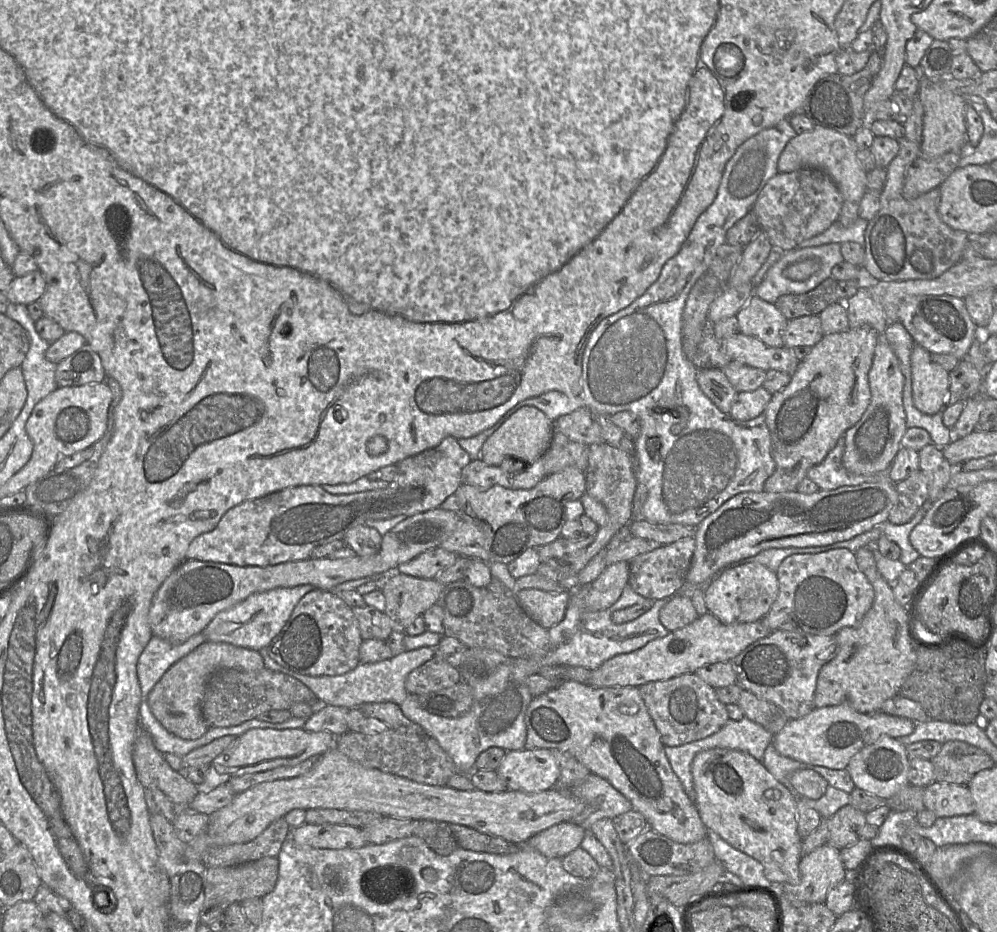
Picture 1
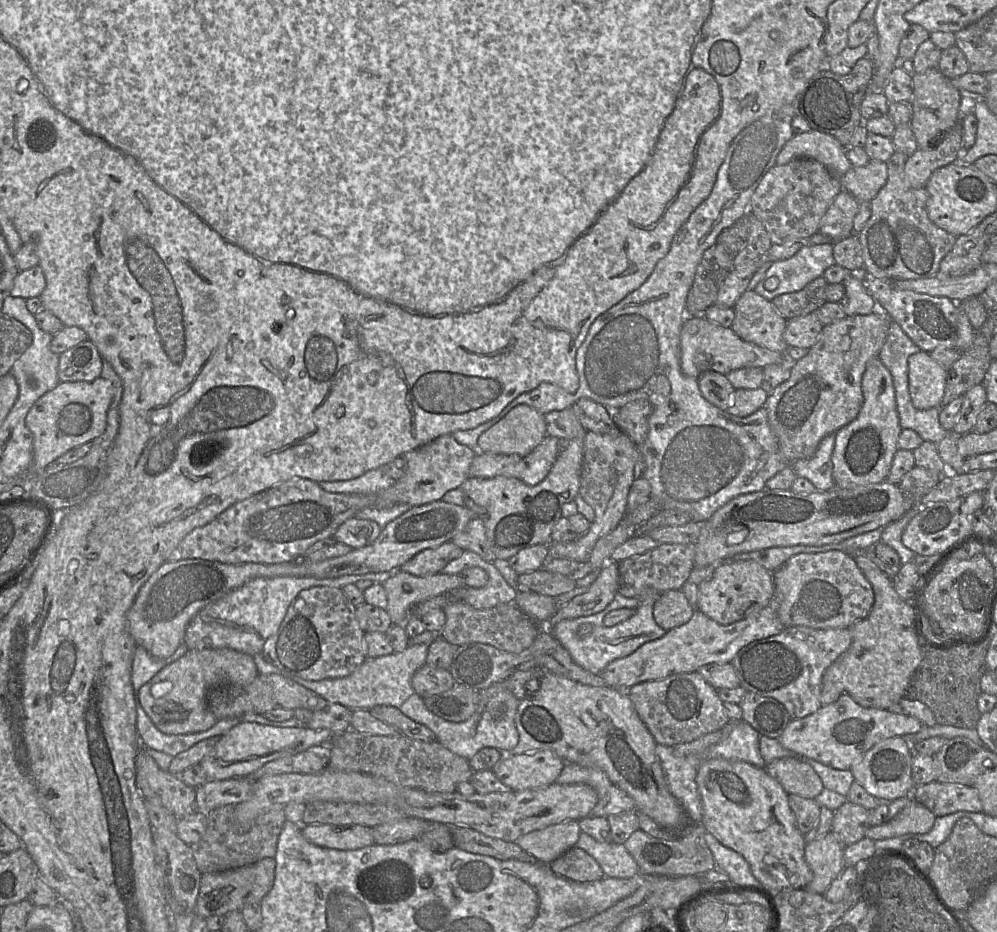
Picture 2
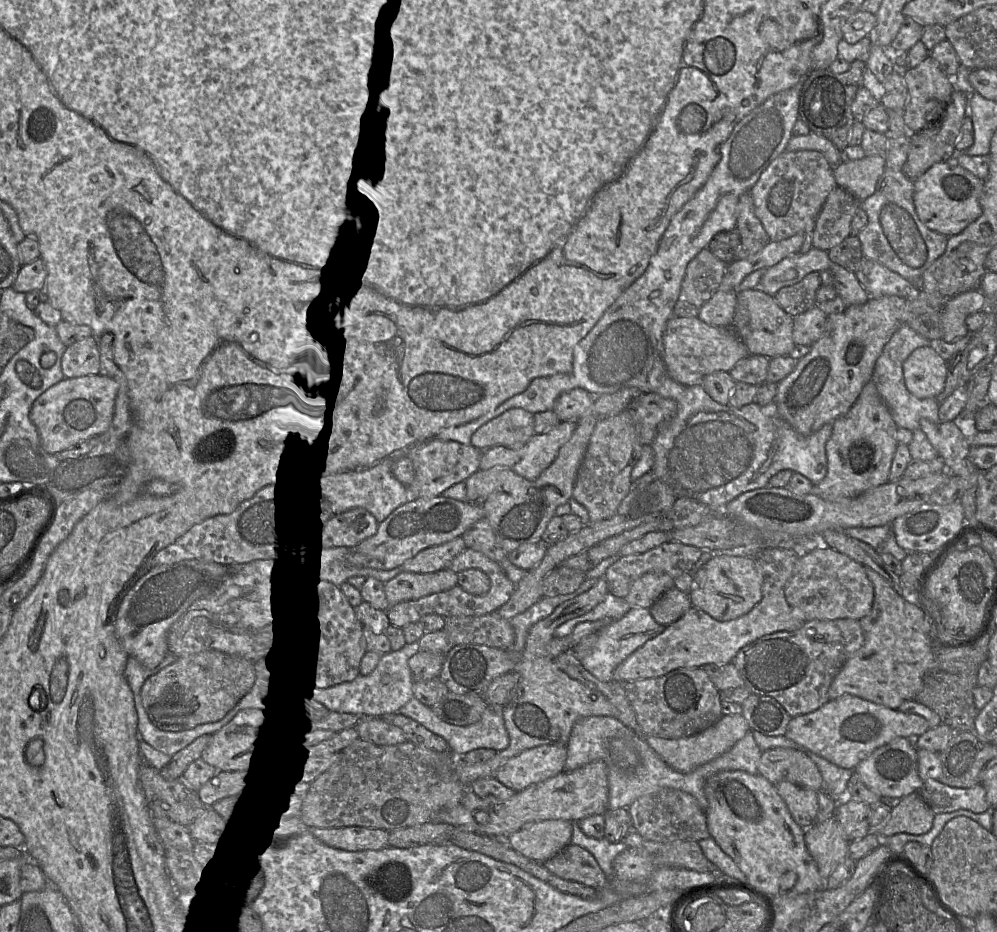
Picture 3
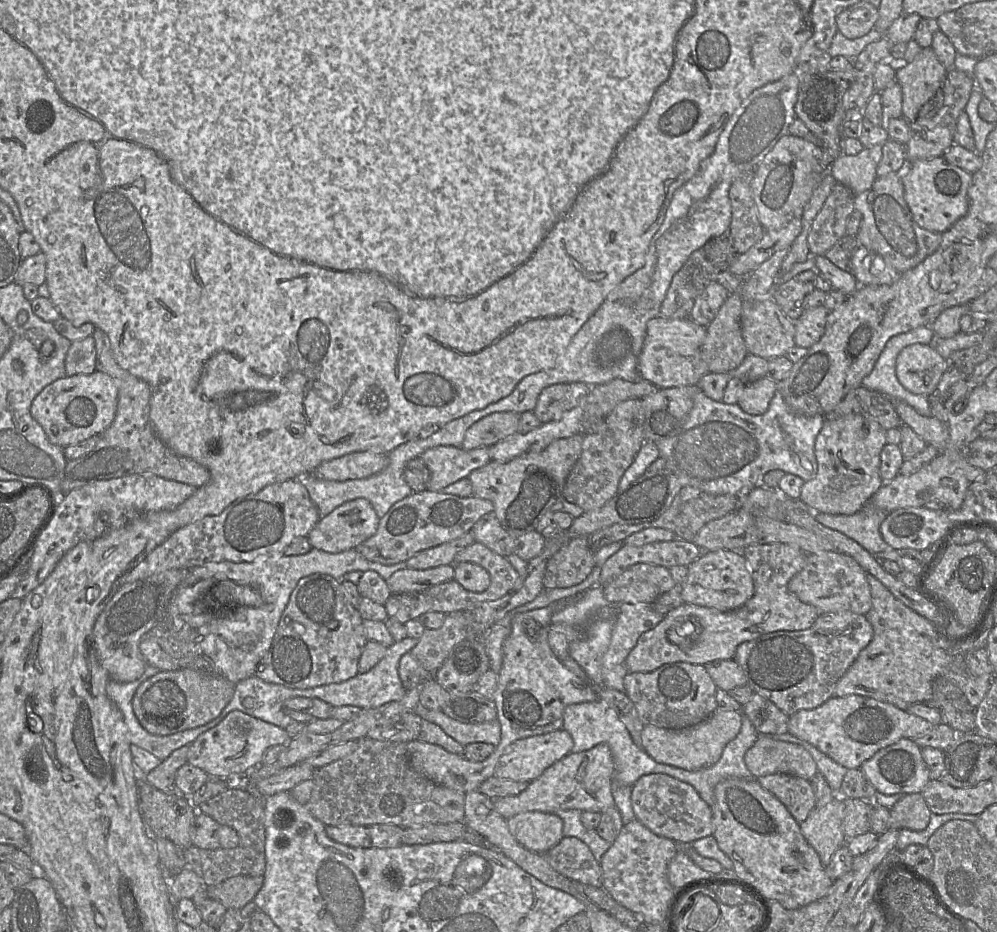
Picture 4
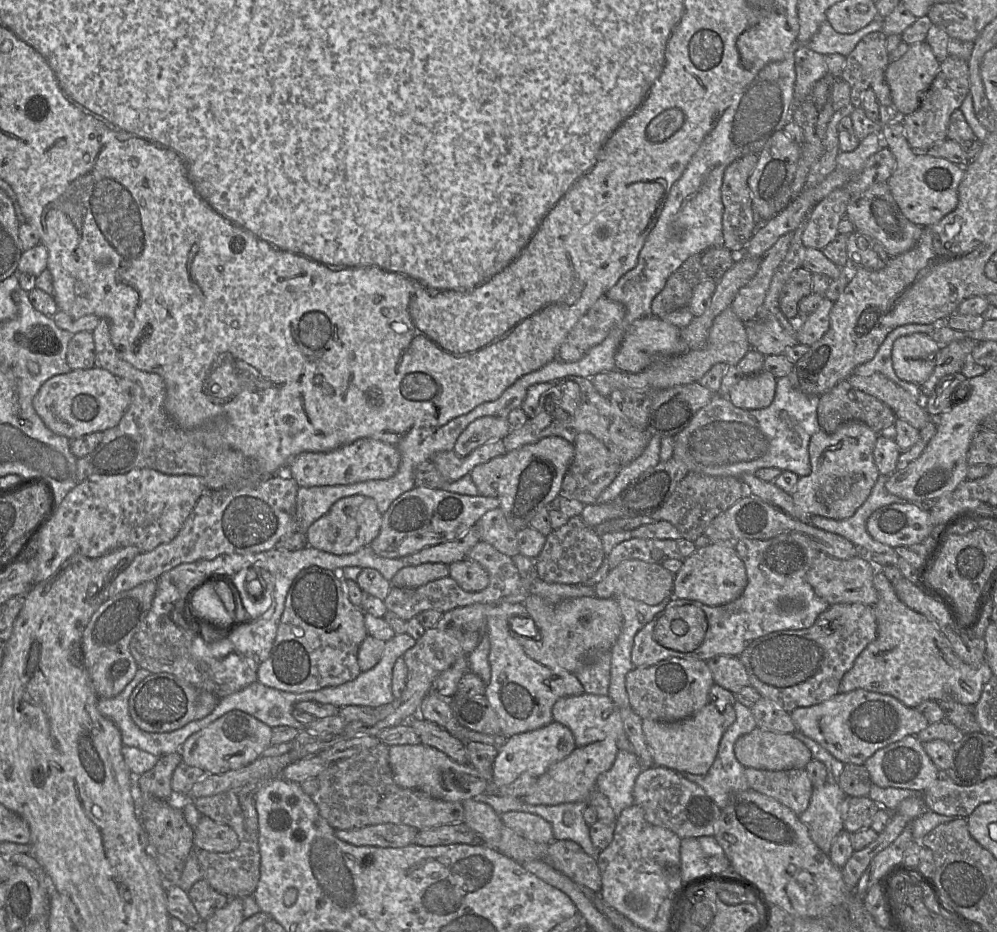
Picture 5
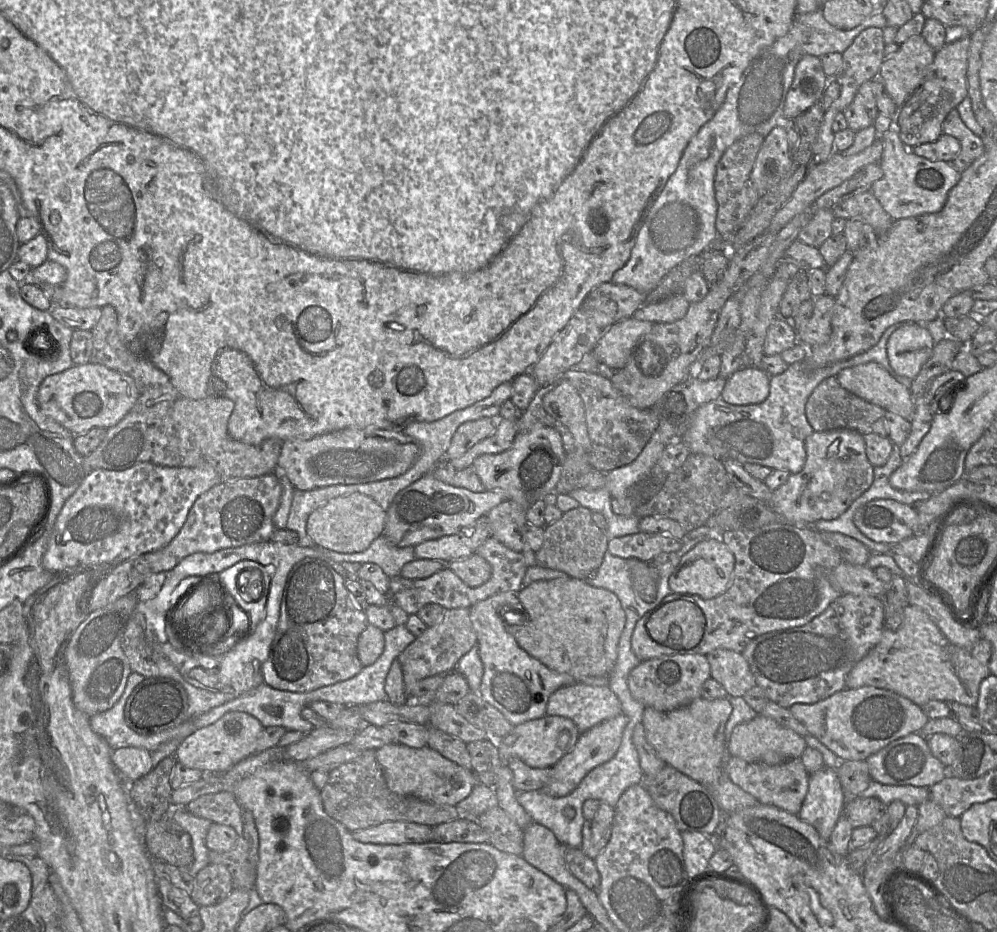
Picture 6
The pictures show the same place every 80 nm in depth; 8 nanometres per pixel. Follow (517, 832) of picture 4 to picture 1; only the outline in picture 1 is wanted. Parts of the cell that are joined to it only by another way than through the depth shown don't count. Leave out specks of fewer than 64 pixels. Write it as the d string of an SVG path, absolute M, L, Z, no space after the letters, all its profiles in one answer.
M563 822L534 835L524 845L548 858L564 858L580 846L587 832L575 823Z

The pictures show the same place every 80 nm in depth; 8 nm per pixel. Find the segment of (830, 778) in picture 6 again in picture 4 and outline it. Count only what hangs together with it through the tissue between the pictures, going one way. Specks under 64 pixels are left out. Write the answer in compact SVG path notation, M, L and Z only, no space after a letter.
M833 791L834 799L830 803L815 807L807 819L799 823L802 834L825 867L836 850L848 841L843 832L844 796L837 793Z

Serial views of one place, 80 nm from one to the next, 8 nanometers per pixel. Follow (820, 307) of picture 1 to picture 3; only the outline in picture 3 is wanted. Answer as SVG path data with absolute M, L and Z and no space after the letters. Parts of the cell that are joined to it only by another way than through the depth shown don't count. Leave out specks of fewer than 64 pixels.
M811 272L799 282L781 288L774 298L786 313L795 317L817 305L816 293L821 286L819 272Z

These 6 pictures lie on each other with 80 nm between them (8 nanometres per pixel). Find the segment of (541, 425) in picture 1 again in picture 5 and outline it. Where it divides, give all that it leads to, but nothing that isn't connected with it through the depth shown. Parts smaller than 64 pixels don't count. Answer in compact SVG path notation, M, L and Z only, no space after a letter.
M483 416L471 422L459 435L453 451L461 457L470 454L479 446L504 439L511 431L507 417Z

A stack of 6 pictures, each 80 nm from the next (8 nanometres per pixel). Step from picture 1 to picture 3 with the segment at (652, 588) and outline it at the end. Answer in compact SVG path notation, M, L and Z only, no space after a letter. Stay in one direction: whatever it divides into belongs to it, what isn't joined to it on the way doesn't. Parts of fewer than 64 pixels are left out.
M668 541L641 554L617 556L615 562L607 568L604 575L607 581L608 592L624 599L628 595L632 584L646 573L665 573L673 580L684 573L693 573L695 564L702 553L703 550L695 546Z

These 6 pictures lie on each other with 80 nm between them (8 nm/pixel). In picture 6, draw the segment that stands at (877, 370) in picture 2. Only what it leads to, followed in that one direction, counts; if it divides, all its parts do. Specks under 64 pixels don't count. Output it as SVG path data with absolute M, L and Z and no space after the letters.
M854 430L814 431L806 438L806 463L803 469L791 474L783 485L773 491L770 507L786 522L812 525L818 520L833 520L870 488L874 480L874 466L869 462L863 435Z

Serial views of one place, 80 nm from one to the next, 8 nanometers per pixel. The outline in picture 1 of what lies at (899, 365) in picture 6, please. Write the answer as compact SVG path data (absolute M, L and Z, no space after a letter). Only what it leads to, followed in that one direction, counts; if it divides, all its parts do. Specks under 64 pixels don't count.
M918 344L911 352L910 364L914 406L927 415L941 412L946 406L949 373L933 362L930 353Z

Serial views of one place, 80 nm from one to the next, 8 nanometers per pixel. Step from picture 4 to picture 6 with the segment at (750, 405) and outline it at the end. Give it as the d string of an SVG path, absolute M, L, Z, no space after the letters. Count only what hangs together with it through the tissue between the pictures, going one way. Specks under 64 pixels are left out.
M744 366L727 379L721 399L732 405L762 403L769 396L770 377L762 368Z

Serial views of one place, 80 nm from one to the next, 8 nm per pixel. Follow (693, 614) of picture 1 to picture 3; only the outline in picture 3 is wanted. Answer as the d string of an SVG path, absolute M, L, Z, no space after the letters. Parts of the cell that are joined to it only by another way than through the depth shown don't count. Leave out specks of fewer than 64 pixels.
M673 587L654 602L650 613L657 623L666 627L680 619L691 607L689 596Z

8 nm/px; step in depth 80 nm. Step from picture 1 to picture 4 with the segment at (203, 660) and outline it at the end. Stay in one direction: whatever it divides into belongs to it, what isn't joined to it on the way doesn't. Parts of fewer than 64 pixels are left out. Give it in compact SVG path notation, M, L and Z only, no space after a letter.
M192 669L160 671L140 684L132 700L133 711L149 733L171 735L217 718L233 698L234 691L235 684L219 675Z

